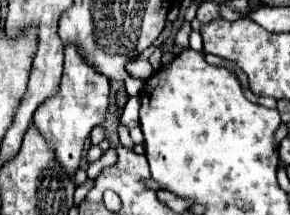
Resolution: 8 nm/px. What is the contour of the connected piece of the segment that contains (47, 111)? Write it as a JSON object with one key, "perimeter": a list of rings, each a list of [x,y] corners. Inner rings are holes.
{"perimeter":[[[67,44],[65,48],[65,70],[59,86],[59,96],[49,98],[47,104],[41,104],[39,110],[33,116],[33,126],[39,130],[39,134],[47,140],[47,146],[53,148],[55,158],[59,160],[59,166],[73,176],[77,168],[81,166],[83,156],[83,144],[91,132],[93,126],[101,124],[105,120],[109,106],[109,80],[89,68],[75,46]]]}

